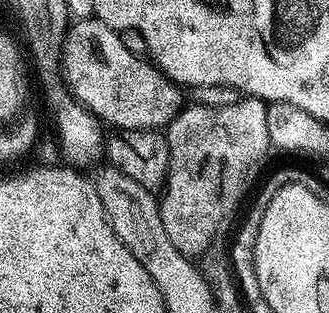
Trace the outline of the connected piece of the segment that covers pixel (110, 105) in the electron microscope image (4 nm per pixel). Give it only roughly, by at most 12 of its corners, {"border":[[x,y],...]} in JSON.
{"border":[[94,18],[70,26],[66,91],[115,130],[159,130],[180,85]]}

